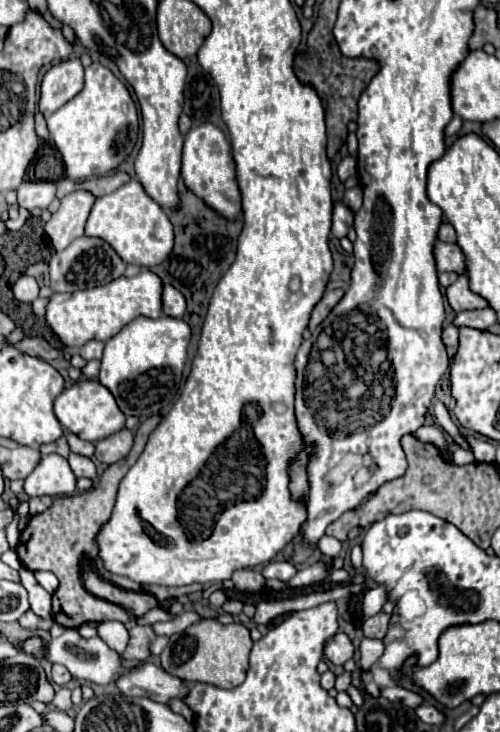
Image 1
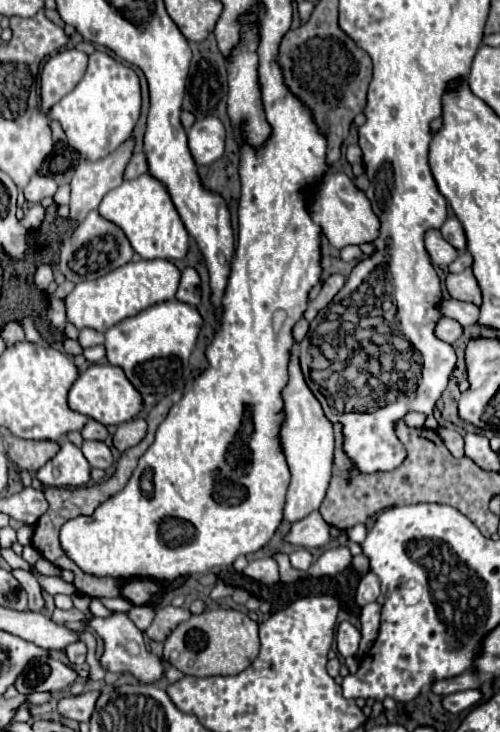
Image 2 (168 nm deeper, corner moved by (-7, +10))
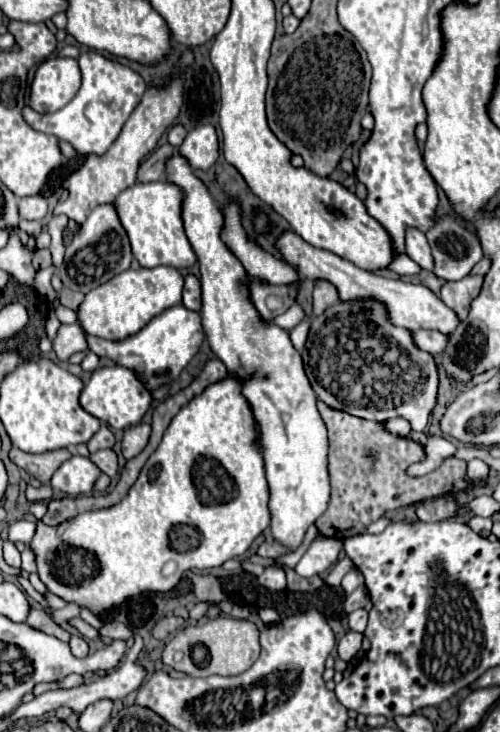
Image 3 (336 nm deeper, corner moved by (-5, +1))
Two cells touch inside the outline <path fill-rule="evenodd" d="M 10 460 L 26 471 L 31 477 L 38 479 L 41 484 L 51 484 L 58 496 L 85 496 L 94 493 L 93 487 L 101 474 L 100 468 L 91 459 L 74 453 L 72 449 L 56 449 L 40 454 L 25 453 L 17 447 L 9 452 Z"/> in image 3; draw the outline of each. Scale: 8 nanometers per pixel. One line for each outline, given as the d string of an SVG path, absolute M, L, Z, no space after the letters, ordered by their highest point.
M12 447L9 452L10 460L26 471L31 477L38 479L41 484L51 484L54 472L68 459L71 459L74 451L69 448L46 451L40 454L25 453L17 447Z
M74 453L71 459L66 460L64 464L54 472L51 486L58 496L85 496L94 493L93 487L100 474L100 468L98 468L91 459Z

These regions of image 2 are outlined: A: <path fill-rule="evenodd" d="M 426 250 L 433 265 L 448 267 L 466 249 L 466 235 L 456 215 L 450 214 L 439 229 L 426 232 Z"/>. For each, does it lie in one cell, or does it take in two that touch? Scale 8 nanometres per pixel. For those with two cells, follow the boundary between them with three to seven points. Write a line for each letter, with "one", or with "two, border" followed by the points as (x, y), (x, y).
A: two, border (439, 228), (439, 232), (461, 252)

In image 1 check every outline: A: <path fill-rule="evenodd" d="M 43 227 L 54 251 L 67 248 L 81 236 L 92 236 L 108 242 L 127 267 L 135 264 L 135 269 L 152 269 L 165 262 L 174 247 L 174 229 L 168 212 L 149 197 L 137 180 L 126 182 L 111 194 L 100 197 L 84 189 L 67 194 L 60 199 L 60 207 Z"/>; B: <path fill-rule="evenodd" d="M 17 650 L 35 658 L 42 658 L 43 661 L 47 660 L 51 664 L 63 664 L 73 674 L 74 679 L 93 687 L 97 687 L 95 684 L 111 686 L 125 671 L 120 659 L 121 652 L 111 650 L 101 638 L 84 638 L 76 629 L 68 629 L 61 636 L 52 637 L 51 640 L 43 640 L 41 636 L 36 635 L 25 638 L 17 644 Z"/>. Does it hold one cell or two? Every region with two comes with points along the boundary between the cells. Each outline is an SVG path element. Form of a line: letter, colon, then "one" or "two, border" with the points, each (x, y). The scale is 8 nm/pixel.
A: two, border (96, 197), (86, 219), (84, 226), (85, 234)
B: one

